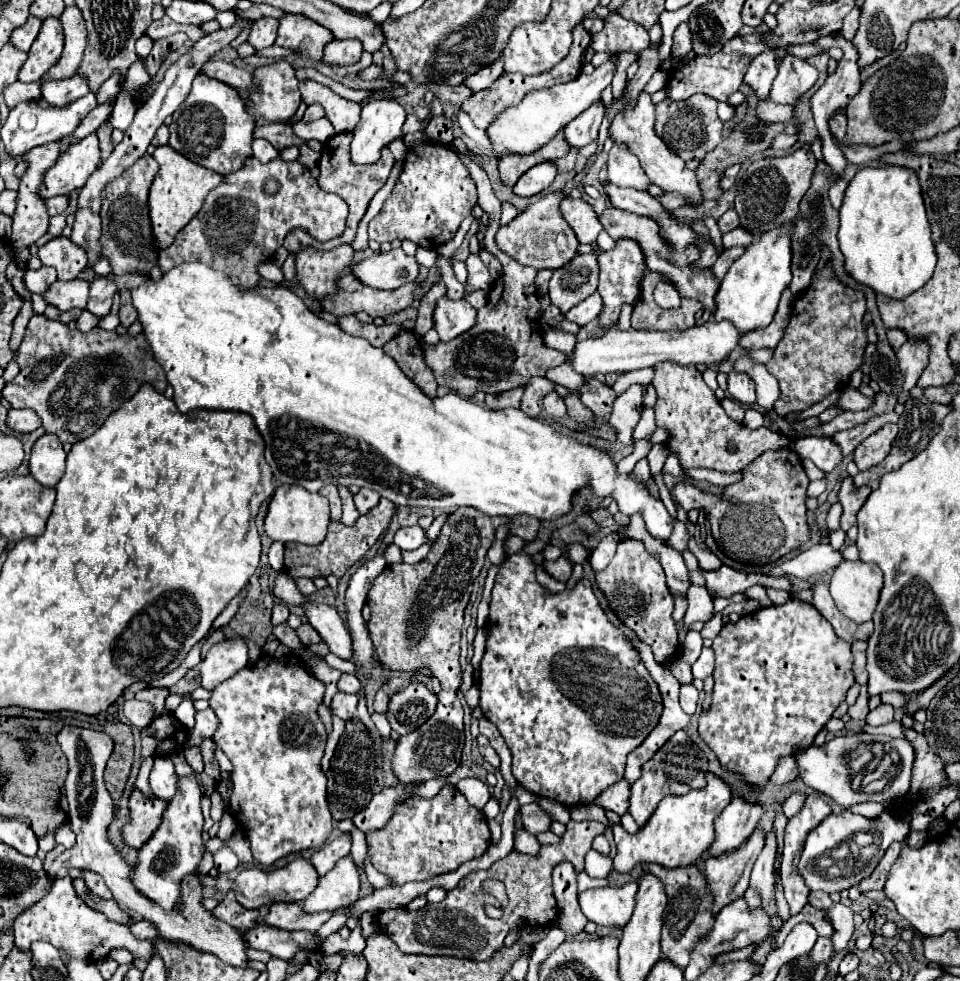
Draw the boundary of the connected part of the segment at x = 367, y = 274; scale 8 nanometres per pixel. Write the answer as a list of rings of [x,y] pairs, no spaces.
[[[402,248],[384,254],[374,254],[358,264],[352,264],[352,274],[370,288],[376,290],[396,290],[418,276],[418,262],[406,256]]]

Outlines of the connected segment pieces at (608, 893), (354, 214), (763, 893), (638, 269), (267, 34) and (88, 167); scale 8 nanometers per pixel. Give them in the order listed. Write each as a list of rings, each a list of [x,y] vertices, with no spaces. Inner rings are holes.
[[[630,882],[622,888],[594,888],[580,894],[580,906],[584,916],[598,926],[624,928],[636,906],[638,884]]]
[[[350,132],[332,136],[332,138],[324,144],[322,154],[320,154],[320,160],[318,160],[318,170],[320,170],[318,184],[320,184],[320,188],[322,188],[324,192],[332,192],[332,194],[340,196],[340,198],[348,204],[348,208],[350,208],[344,234],[342,234],[340,238],[334,238],[334,240],[328,240],[328,242],[318,242],[318,240],[314,240],[312,236],[308,236],[308,234],[302,232],[302,230],[292,230],[292,232],[288,232],[288,236],[284,238],[284,248],[286,248],[288,252],[296,254],[296,252],[300,252],[302,248],[308,248],[308,246],[310,246],[310,248],[316,248],[316,250],[332,250],[332,248],[336,248],[336,246],[340,246],[340,244],[350,244],[350,242],[354,240],[354,236],[356,236],[358,222],[360,222],[360,218],[364,216],[364,212],[366,212],[366,208],[368,208],[368,202],[372,200],[372,196],[374,196],[374,194],[384,186],[384,182],[388,180],[390,170],[392,170],[392,166],[394,166],[394,162],[396,162],[394,156],[392,156],[392,152],[390,152],[388,148],[384,148],[384,150],[382,150],[382,156],[380,156],[380,160],[378,160],[376,164],[372,164],[372,166],[354,166],[354,164],[350,162],[350,152],[348,152],[348,150],[350,150],[350,140],[352,140],[352,134],[350,134]]]
[[[770,832],[766,836],[766,844],[764,844],[764,848],[762,848],[762,852],[760,852],[754,868],[752,868],[750,888],[758,890],[758,894],[762,898],[762,908],[770,914],[772,928],[774,930],[782,930],[784,922],[776,914],[776,898],[774,898],[774,856],[776,856],[776,850],[778,850],[776,836],[774,836],[774,832]]]
[[[616,240],[616,246],[612,250],[598,254],[598,266],[600,266],[598,294],[604,300],[604,308],[598,316],[598,326],[610,328],[618,324],[618,316],[624,304],[636,306],[640,302],[640,280],[648,268],[644,262],[644,252],[634,240]]]
[[[262,18],[252,26],[246,42],[252,44],[256,50],[262,50],[262,48],[268,48],[274,44],[276,32],[278,32],[278,20],[276,18]]]
[[[96,134],[86,136],[84,140],[72,144],[66,152],[60,154],[60,160],[44,174],[40,186],[40,198],[48,200],[52,196],[70,194],[76,188],[82,188],[90,174],[100,166],[100,148]]]

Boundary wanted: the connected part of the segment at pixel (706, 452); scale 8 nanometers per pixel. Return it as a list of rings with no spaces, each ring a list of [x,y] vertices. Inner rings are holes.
[[[664,362],[654,366],[652,386],[656,388],[658,400],[654,404],[656,410],[656,426],[666,428],[670,438],[666,440],[668,452],[676,452],[680,464],[684,468],[710,468],[718,472],[740,472],[756,460],[766,450],[780,450],[790,444],[780,432],[772,428],[750,430],[744,424],[730,420],[716,400],[714,392],[702,380],[702,374],[696,366],[680,366],[672,362]],[[734,442],[736,452],[728,452],[726,444]]]

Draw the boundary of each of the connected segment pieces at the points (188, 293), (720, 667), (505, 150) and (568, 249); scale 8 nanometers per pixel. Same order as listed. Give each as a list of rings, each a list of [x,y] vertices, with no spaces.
[[[184,262],[172,270],[168,270],[160,280],[146,280],[144,284],[140,284],[138,288],[132,290],[132,304],[138,312],[138,322],[142,324],[142,332],[150,344],[150,350],[154,354],[154,360],[164,368],[168,382],[174,388],[174,402],[178,406],[178,410],[182,414],[188,414],[190,410],[196,408],[208,408],[208,410],[234,410],[234,412],[246,412],[254,418],[256,428],[260,430],[264,442],[266,442],[266,462],[272,468],[272,474],[278,482],[282,484],[298,484],[302,488],[306,488],[308,492],[318,492],[322,486],[326,484],[334,484],[334,486],[364,486],[364,488],[372,488],[376,490],[380,496],[384,496],[386,500],[400,504],[400,506],[420,506],[420,508],[460,508],[460,506],[472,506],[478,512],[484,512],[486,516],[518,516],[518,514],[526,514],[526,516],[534,516],[538,520],[556,520],[562,518],[566,514],[572,512],[572,498],[580,488],[590,486],[594,490],[594,494],[598,498],[612,498],[618,504],[618,512],[624,516],[634,516],[634,514],[642,514],[648,530],[652,536],[656,538],[668,538],[672,532],[672,518],[666,512],[664,504],[660,500],[656,500],[642,482],[618,474],[614,460],[590,446],[590,444],[580,444],[578,440],[564,436],[562,432],[554,430],[552,426],[524,416],[522,410],[516,408],[504,408],[504,410],[488,410],[488,408],[480,408],[478,404],[458,396],[458,394],[446,394],[444,398],[434,398],[430,400],[428,396],[424,396],[420,392],[420,388],[404,376],[404,372],[398,368],[398,364],[384,354],[382,348],[374,348],[368,340],[364,338],[354,338],[350,334],[346,334],[340,326],[330,324],[326,320],[322,320],[320,316],[316,316],[314,312],[310,312],[306,308],[306,304],[288,288],[262,288],[256,286],[252,290],[242,288],[240,284],[234,284],[232,280],[238,280],[236,276],[228,276],[224,272],[218,272],[210,266],[204,266],[202,262]]]
[[[790,598],[786,604],[766,606],[742,616],[738,622],[726,622],[714,638],[712,650],[716,656],[712,704],[708,712],[700,714],[698,734],[718,756],[722,768],[738,774],[758,794],[776,770],[778,760],[810,748],[816,734],[846,698],[848,688],[854,684],[850,644],[834,634],[828,620],[812,604]]]
[[[612,54],[606,64],[596,68],[588,78],[580,74],[576,80],[566,84],[556,84],[550,88],[532,90],[524,96],[524,100],[516,106],[508,106],[504,112],[492,120],[492,124],[486,128],[488,140],[492,142],[492,156],[504,158],[508,154],[532,154],[538,148],[542,148],[552,136],[556,136],[568,122],[572,122],[578,114],[582,114],[588,106],[592,106],[596,100],[600,100],[600,94],[606,86],[612,82],[614,72],[614,58],[618,54]]]
[[[552,192],[540,198],[536,204],[532,204],[528,210],[520,212],[508,226],[502,226],[496,234],[496,244],[500,246],[500,250],[510,254],[520,264],[532,266],[536,270],[556,270],[568,264],[578,254],[578,240],[572,228],[568,228],[568,222],[560,214],[562,198],[564,192]]]

